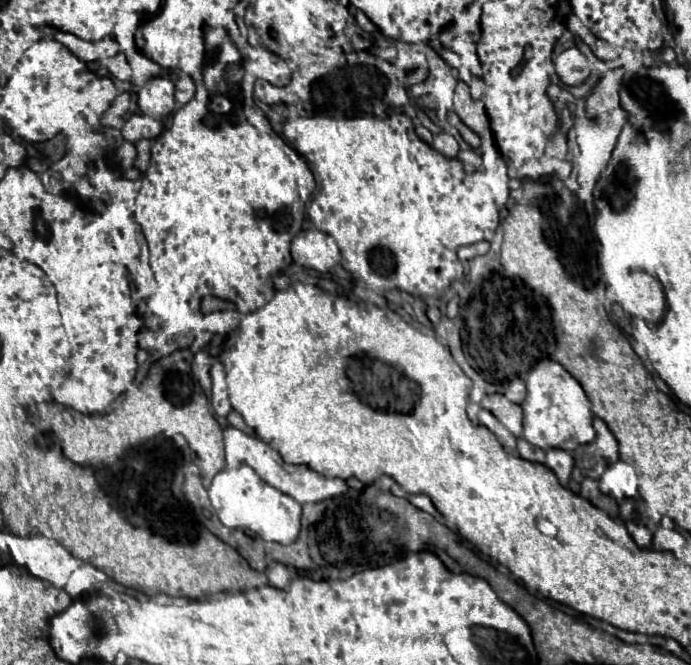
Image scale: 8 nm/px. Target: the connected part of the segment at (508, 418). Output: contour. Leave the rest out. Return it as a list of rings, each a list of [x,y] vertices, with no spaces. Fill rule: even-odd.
[[[494,393],[494,395],[486,395],[480,403],[484,409],[490,409],[490,413],[494,413],[494,417],[498,421],[502,421],[510,433],[514,437],[522,437],[522,405],[518,403],[510,403],[504,395]]]

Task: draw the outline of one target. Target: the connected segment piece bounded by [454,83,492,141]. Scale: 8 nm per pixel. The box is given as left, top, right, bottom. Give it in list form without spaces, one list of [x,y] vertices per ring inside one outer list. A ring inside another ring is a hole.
[[[460,83],[460,85],[454,93],[454,111],[456,111],[456,115],[462,119],[462,123],[466,123],[476,133],[480,133],[482,141],[492,139],[492,133],[488,129],[488,117],[486,117],[482,101],[472,99],[470,89],[464,83]],[[460,85],[462,85],[462,89],[460,89]]]

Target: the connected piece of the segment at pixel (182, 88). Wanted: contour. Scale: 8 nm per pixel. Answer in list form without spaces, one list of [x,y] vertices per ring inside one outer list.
[[[190,75],[178,77],[178,79],[174,81],[174,85],[176,85],[176,101],[178,101],[180,105],[188,103],[188,101],[194,97],[196,87],[194,87],[194,79],[190,79]]]

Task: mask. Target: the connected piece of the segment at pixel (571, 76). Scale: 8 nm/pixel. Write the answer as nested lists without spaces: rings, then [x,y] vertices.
[[[564,49],[558,53],[556,61],[556,73],[560,75],[560,79],[566,85],[582,85],[586,79],[586,69],[588,69],[588,61],[584,59],[584,55],[578,49]]]

